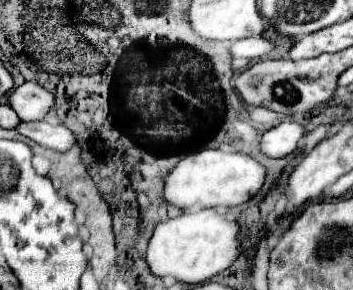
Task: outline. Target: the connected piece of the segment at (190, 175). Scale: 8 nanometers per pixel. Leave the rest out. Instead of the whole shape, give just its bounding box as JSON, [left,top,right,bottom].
[163,149,265,209]

